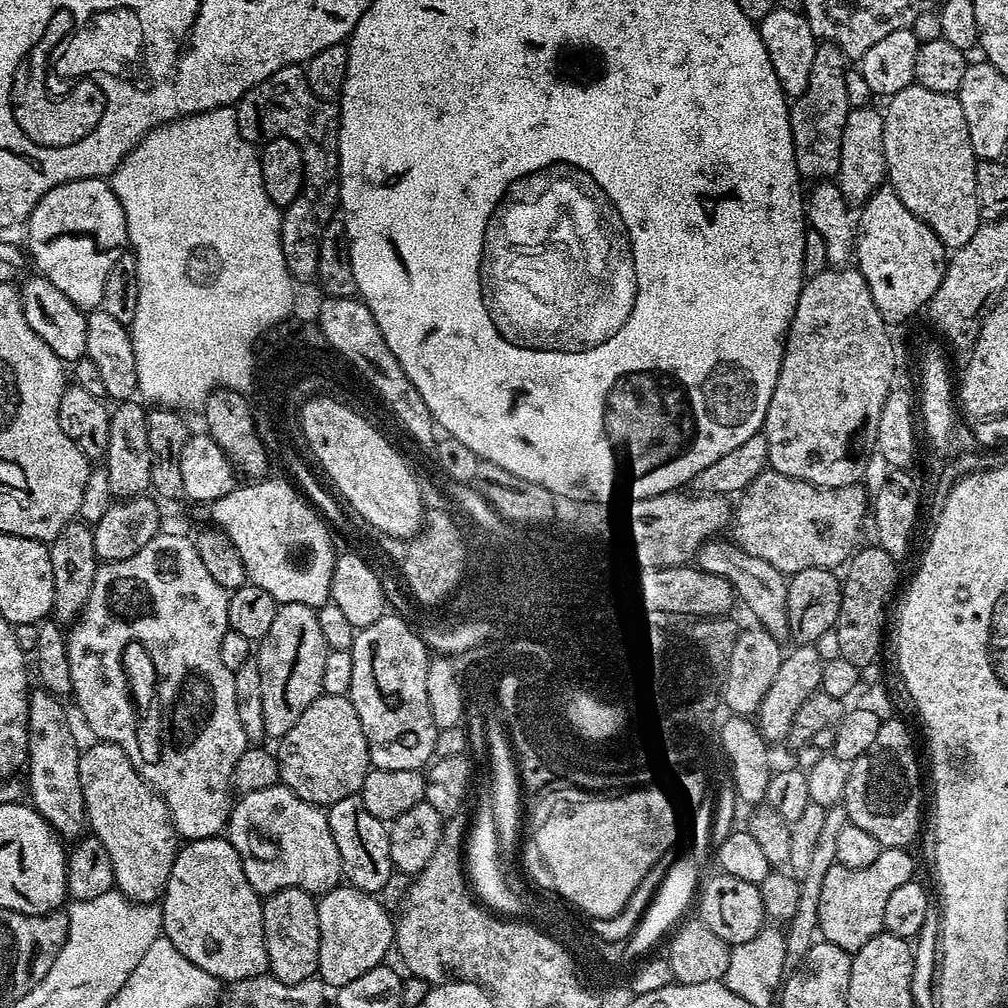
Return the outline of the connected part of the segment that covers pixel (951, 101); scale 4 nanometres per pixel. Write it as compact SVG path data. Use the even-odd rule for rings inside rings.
M913 82L909 88L894 94L888 101L884 114L884 153L888 167L887 183L902 198L902 206L910 210L937 238L945 249L955 250L966 246L982 223L978 194L975 193L975 168L978 157L970 146L966 114L962 114L959 95L951 92L926 90Z

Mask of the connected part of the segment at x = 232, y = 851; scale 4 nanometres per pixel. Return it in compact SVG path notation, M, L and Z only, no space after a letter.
M225 837L189 841L178 851L160 902L163 935L190 962L223 982L248 980L268 970L263 928L263 901L249 886L241 856Z

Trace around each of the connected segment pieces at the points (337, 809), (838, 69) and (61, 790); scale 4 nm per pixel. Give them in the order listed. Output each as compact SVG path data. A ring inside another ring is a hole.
M359 795L342 798L342 802L334 802L327 809L328 825L334 834L334 842L338 846L340 866L347 883L359 888L361 892L380 894L380 891L394 877L392 859L390 858L390 838L385 821L364 809Z
M820 42L816 45L814 62L810 65L810 82L806 86L804 93L795 97L791 101L788 121L792 131L792 141L794 142L794 154L796 155L796 165L801 177L808 182L824 182L835 177L840 165L840 155L842 154L842 130L846 126L846 118L850 111L846 94L846 57L840 48L827 42Z
M43 690L33 691L29 695L26 788L30 793L31 807L56 831L57 836L76 838L85 831L83 828L86 828L84 795L78 774L82 748L81 745L76 745L76 736L72 733L68 712L60 704L63 703L57 697Z

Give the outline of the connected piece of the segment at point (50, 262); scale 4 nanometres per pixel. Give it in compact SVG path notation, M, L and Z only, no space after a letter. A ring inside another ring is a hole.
M95 176L54 186L34 206L26 221L27 251L35 271L45 276L70 302L85 310L95 310L102 302L102 286L110 266L129 247L128 223L122 202L107 179Z

